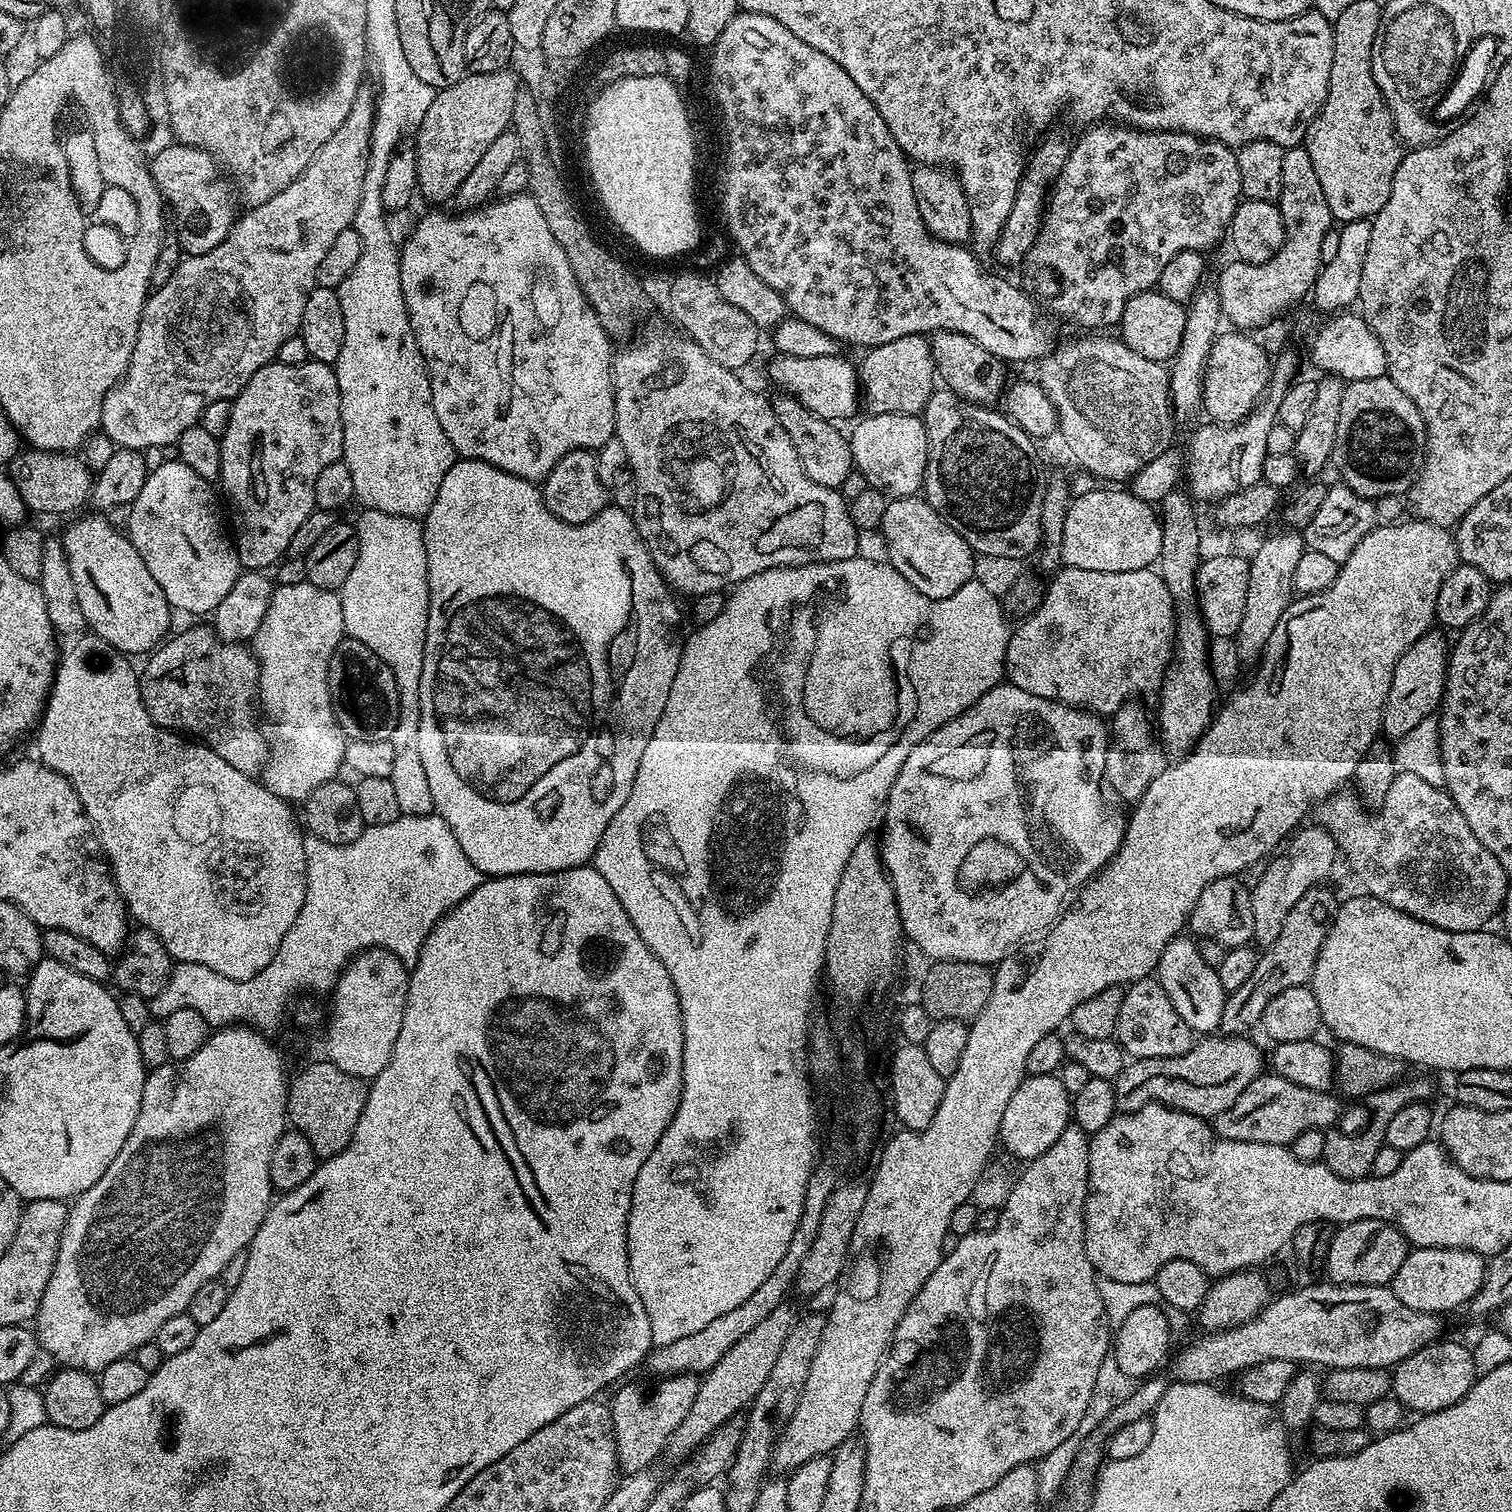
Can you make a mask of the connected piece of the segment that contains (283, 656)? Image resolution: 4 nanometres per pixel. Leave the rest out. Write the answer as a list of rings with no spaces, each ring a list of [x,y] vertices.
[[[307,582],[303,584],[295,584],[294,586],[286,586],[285,584],[281,584],[279,586],[273,587],[272,590],[272,597],[270,598],[270,606],[266,610],[266,618],[262,618],[262,626],[258,626],[258,630],[256,631],[255,637],[254,637],[254,655],[256,657],[256,660],[260,664],[260,687],[258,689],[258,704],[259,707],[262,709],[263,715],[266,717],[268,715],[268,720],[272,724],[276,724],[272,728],[270,728],[270,755],[268,757],[268,762],[264,766],[264,771],[262,773],[262,783],[264,787],[271,790],[272,793],[274,793],[275,796],[278,798],[282,798],[283,800],[287,800],[289,802],[302,802],[304,799],[311,794],[312,791],[314,791],[315,788],[318,786],[322,786],[326,781],[328,780],[335,780],[337,779],[338,773],[336,772],[345,767],[345,760],[344,760],[344,748],[346,743],[346,737],[340,728],[339,722],[336,720],[336,715],[334,714],[334,710],[332,709],[332,699],[330,698],[330,690],[328,689],[328,667],[330,666],[330,658],[334,654],[334,650],[338,646],[338,642],[342,642],[346,638],[346,633],[344,631],[344,619],[342,618],[342,602],[340,601],[339,595],[337,595],[336,592],[331,592],[330,590],[322,590],[318,586],[314,586],[313,584],[309,584]]]

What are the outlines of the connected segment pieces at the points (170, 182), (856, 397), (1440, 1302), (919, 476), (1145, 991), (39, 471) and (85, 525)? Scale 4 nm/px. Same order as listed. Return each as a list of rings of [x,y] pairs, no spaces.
[[[173,142],[170,146],[167,146],[166,150],[162,150],[161,153],[151,157],[150,167],[160,195],[164,197],[171,215],[172,212],[176,215],[174,236],[179,240],[181,249],[188,256],[206,254],[210,250],[214,250],[214,246],[221,244],[230,234],[232,225],[238,219],[236,204],[232,201],[232,188],[228,185],[229,177],[222,171],[216,157],[207,148],[202,148],[195,144]]]
[[[776,354],[768,364],[768,376],[780,387],[781,393],[793,396],[814,415],[833,422],[851,421],[857,415],[855,412],[861,411],[862,389],[857,365],[843,360],[842,356],[837,354],[826,358],[794,358]]]
[[[1413,1247],[1402,1266],[1398,1266],[1398,1274],[1394,1274],[1390,1287],[1398,1302],[1410,1306],[1410,1310],[1445,1314],[1455,1308],[1463,1309],[1480,1292],[1485,1267],[1485,1257],[1470,1250]]]
[[[878,412],[865,417],[851,425],[854,468],[865,476],[869,488],[877,488],[889,498],[917,495],[924,487],[928,465],[928,435],[923,419],[919,415],[897,412]]]
[[[1159,979],[1135,980],[1127,985],[1122,998],[1122,1010],[1118,1014],[1118,1026],[1115,1039],[1129,1057],[1142,1058],[1178,1058],[1185,1056],[1194,1043],[1194,1033],[1186,1026],[1182,1014],[1174,1010],[1174,1002],[1162,990]]]
[[[40,448],[21,450],[6,466],[6,471],[33,513],[60,516],[87,505],[92,494],[93,469],[79,455],[70,452],[43,452]]]
[[[92,515],[96,516],[84,516],[81,520],[74,521],[62,535],[70,578],[74,578],[74,586],[78,589],[78,606],[82,606],[85,625],[120,652],[151,653],[169,635],[168,623],[174,616],[173,609],[169,607],[166,594],[162,594],[162,586],[154,582],[150,570],[146,570],[146,562],[142,562],[142,554],[138,554],[127,535],[121,529],[110,526],[103,515]]]

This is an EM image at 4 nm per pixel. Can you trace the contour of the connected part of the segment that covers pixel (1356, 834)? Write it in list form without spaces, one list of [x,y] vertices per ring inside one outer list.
[[[1400,772],[1386,794],[1386,802],[1376,811],[1368,811],[1361,797],[1352,790],[1341,790],[1318,806],[1319,827],[1331,834],[1339,855],[1352,867],[1354,875],[1367,895],[1378,898],[1414,918],[1451,932],[1479,932],[1487,929],[1492,919],[1497,919],[1508,896],[1510,878],[1506,870],[1478,842],[1474,830],[1462,818],[1462,810],[1439,784],[1431,784],[1418,778],[1418,774]]]

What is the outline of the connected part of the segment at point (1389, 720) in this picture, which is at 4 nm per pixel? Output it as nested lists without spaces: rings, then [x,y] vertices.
[[[1430,630],[1414,642],[1398,658],[1398,666],[1394,666],[1394,678],[1390,678],[1390,694],[1384,703],[1384,723],[1382,732],[1389,741],[1400,740],[1422,718],[1433,715],[1439,709],[1444,698],[1444,687],[1448,681],[1448,658],[1450,655],[1450,640],[1443,636],[1443,631]]]

